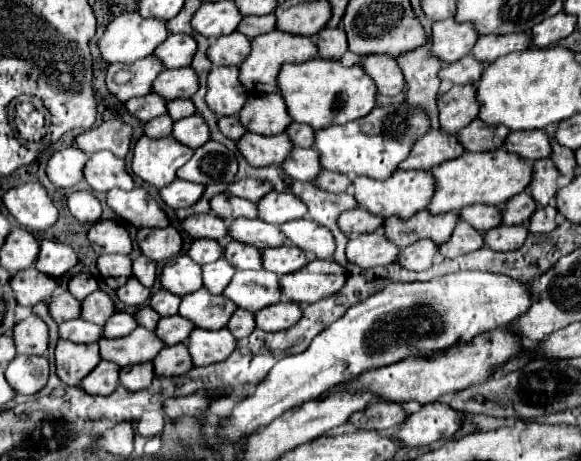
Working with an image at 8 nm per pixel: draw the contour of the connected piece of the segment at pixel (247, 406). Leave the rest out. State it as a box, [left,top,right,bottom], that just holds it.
[220,272,532,440]

